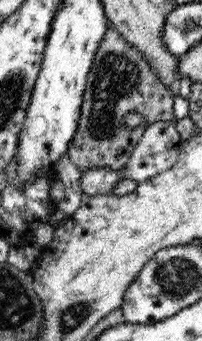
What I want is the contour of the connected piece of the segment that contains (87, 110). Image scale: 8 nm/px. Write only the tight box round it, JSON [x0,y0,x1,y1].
[67,27,176,173]

